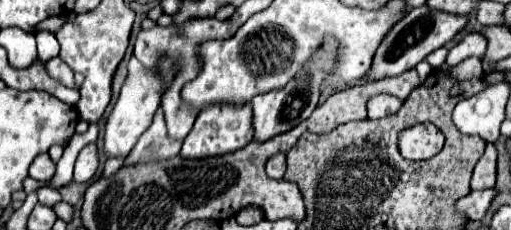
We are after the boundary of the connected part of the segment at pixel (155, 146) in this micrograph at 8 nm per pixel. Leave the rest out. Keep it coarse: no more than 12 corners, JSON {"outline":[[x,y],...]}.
{"outline":[[163,107],[123,165],[165,161],[181,141],[167,137]]}

